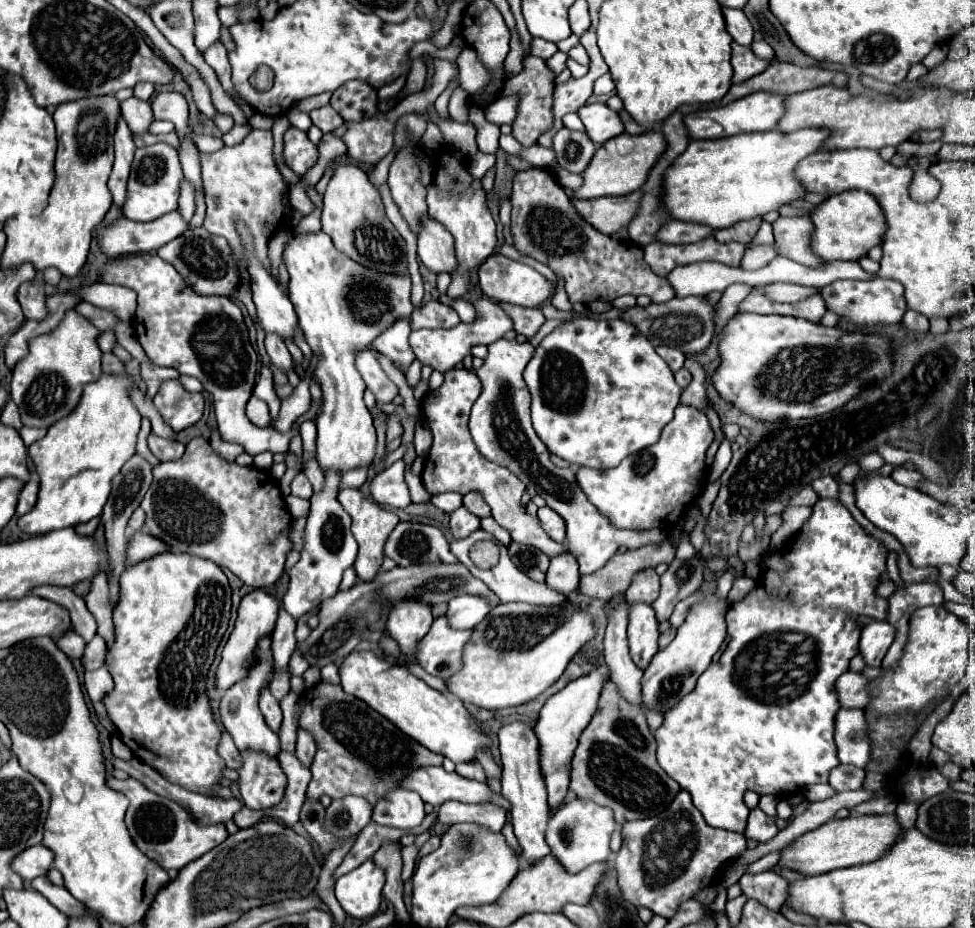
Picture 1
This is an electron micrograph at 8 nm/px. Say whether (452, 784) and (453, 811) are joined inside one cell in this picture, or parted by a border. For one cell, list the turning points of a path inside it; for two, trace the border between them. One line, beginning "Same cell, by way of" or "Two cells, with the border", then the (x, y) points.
Two cells, with the border (438, 808), (449, 801), (460, 801), (461, 803), (493, 802), (509, 811)

